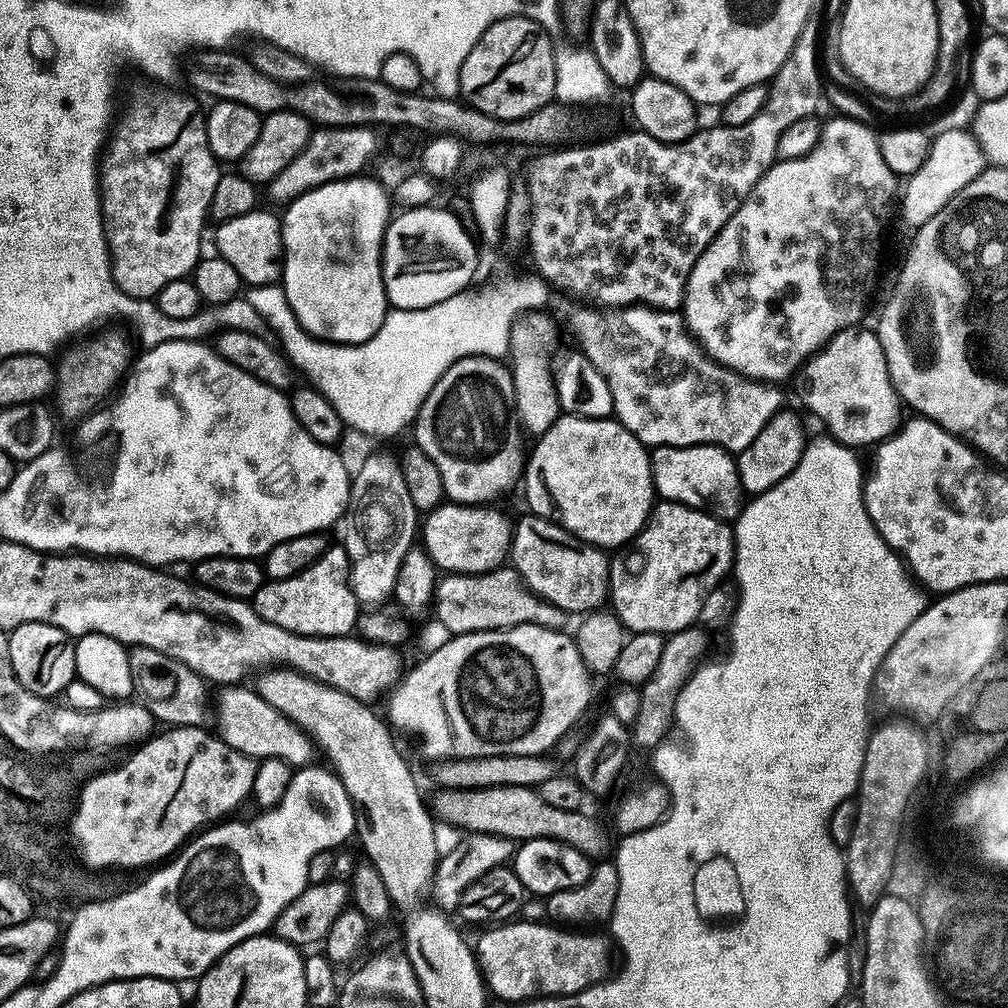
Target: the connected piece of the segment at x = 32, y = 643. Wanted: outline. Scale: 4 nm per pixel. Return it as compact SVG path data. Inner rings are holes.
M26 622L22 626L8 632L8 649L10 650L10 666L14 666L14 674L26 690L45 698L56 698L60 691L71 680L77 679L73 637L68 636L58 626L50 626L42 622Z

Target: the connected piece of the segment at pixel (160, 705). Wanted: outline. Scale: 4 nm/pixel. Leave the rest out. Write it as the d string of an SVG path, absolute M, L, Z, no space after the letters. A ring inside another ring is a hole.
M133 647L128 657L133 693L138 697L139 703L150 710L153 721L160 723L161 720L164 726L182 728L207 725L209 685L203 676L158 650Z

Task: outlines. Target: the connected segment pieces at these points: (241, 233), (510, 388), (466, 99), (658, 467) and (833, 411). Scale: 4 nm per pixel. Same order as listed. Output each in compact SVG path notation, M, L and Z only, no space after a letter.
M257 210L238 218L217 223L215 251L238 270L245 285L275 284L281 279L284 262L284 239L280 229L281 217L272 212Z
M467 356L442 374L430 390L430 394L422 402L420 413L415 418L415 447L421 448L438 466L438 474L442 474L444 495L453 504L485 505L494 496L500 496L512 483L521 479L526 463L526 450L520 446L522 429L514 413L514 386L512 373L501 361L491 360L489 356Z
M525 16L494 22L466 54L460 71L460 96L465 105L498 120L517 120L553 103L556 94L556 48L553 37Z
M695 444L679 448L662 446L652 448L652 487L660 500L672 500L698 508L725 522L735 521L746 503L744 487L740 485L733 453L716 448L713 444Z
M864 327L844 328L834 334L794 376L801 402L828 427L827 435L853 450L888 439L902 423L902 401L890 382L886 354L882 354L875 331Z

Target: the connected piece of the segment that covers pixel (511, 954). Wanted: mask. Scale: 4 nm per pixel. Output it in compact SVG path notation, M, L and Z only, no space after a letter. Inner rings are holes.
M525 918L515 922L500 922L488 926L477 940L474 940L476 962L484 978L487 991L500 1000L509 1000L516 1004L546 996L573 996L586 990L592 984L598 984L609 975L608 944L600 936L591 936L588 930L569 930L564 926L553 926L551 923L531 924Z

